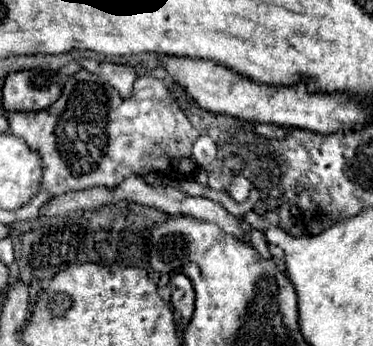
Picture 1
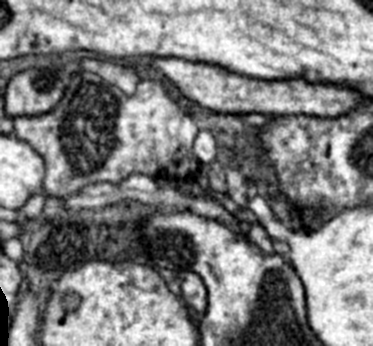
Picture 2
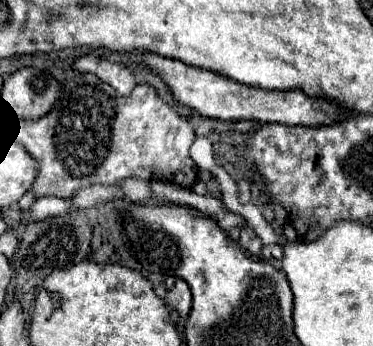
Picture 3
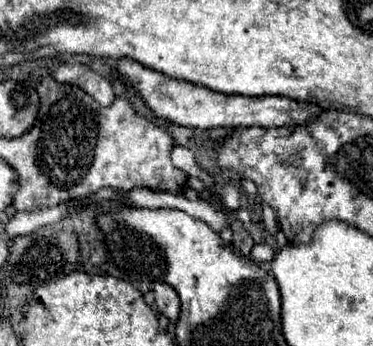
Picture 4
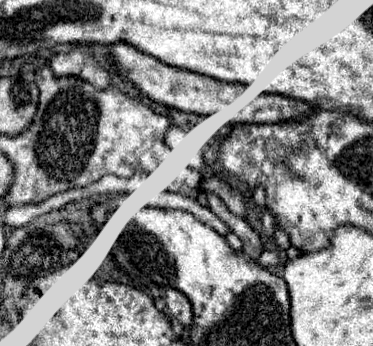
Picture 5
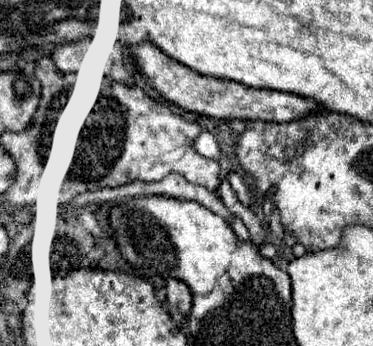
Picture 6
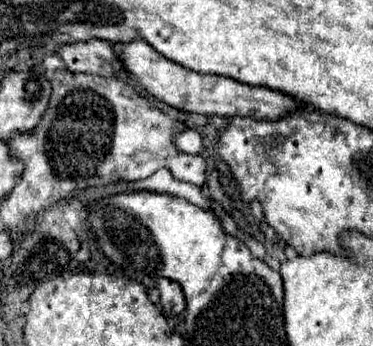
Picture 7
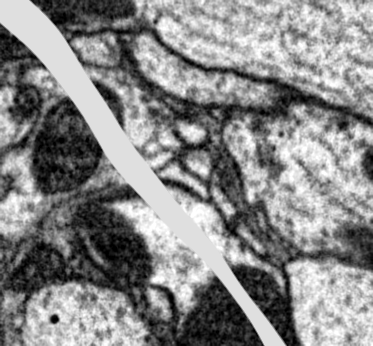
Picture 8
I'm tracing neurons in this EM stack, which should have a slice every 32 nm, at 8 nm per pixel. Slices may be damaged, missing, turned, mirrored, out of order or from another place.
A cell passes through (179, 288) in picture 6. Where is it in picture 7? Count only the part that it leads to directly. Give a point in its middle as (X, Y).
(171, 293)

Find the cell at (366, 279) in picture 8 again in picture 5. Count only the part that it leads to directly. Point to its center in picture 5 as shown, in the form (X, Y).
(344, 299)

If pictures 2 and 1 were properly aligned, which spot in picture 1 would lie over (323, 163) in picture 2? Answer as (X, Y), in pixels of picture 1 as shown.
(319, 175)

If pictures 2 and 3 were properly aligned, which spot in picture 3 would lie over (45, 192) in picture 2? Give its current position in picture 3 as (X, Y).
(41, 191)

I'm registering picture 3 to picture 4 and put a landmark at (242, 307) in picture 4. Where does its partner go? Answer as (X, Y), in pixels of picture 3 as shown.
(253, 302)

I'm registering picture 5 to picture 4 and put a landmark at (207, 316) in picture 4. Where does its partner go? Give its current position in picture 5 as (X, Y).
(223, 321)

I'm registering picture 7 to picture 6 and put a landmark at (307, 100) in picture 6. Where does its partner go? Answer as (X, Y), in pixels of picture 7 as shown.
(300, 99)

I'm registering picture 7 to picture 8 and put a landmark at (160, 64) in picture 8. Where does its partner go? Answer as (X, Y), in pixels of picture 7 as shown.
(153, 70)

